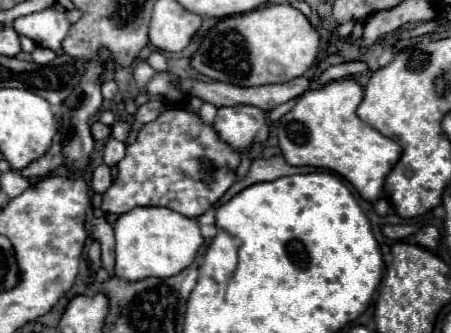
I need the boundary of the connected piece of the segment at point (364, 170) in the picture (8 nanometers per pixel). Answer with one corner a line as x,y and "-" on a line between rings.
355,78
335,80
319,90
309,90
301,100
279,120
279,148
291,166
327,168
343,176
367,202
377,202
383,196
383,184
401,156
401,146
367,126
357,116
357,106
363,100
363,88

